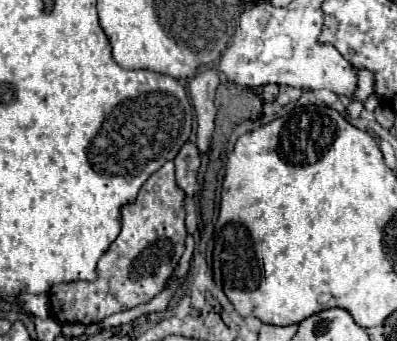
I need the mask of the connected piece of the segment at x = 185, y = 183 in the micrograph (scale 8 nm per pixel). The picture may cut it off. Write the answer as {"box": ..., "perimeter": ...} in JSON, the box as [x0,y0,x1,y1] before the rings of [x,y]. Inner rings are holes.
{"box":[173,141,201,195],"perimeter":[[[187,141],[173,161],[175,161],[175,169],[177,169],[175,173],[177,173],[179,187],[187,195],[195,195],[197,189],[199,189],[197,173],[199,173],[199,165],[201,165],[201,155],[199,155],[197,145]]]}

